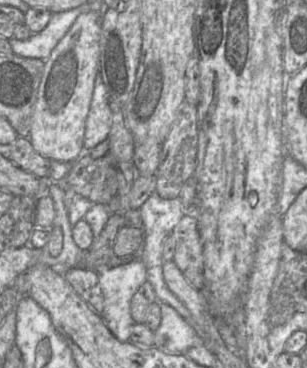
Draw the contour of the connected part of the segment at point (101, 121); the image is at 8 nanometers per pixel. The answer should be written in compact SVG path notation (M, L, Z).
M99 56L99 73L97 74L95 79L92 101L86 119L86 127L85 127L84 142L83 142L84 150L89 150L94 148L96 147L96 145L98 145L99 143L101 143L102 141L108 138L108 134L111 128L111 119L112 119L112 111L110 108L109 96L105 84L100 75L100 56Z

